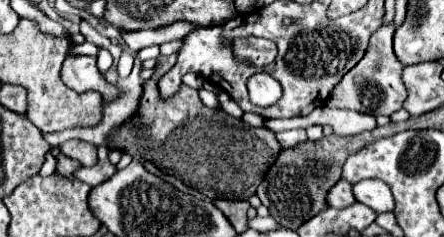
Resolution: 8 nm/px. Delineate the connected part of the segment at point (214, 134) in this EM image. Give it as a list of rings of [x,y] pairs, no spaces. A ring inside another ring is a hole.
[[[177,53],[157,58],[153,77],[143,83],[137,113],[121,127],[113,129],[109,137],[113,143],[111,149],[117,147],[121,153],[129,153],[133,159],[141,157],[143,161],[151,161],[161,173],[181,179],[185,185],[207,195],[211,201],[247,201],[251,195],[255,195],[267,169],[275,163],[283,147],[271,129],[251,127],[243,121],[237,123],[237,119],[225,111],[205,107],[199,99],[199,91],[187,85],[181,85],[173,97],[161,99],[157,81],[165,74],[165,68],[175,64],[176,59]]]

